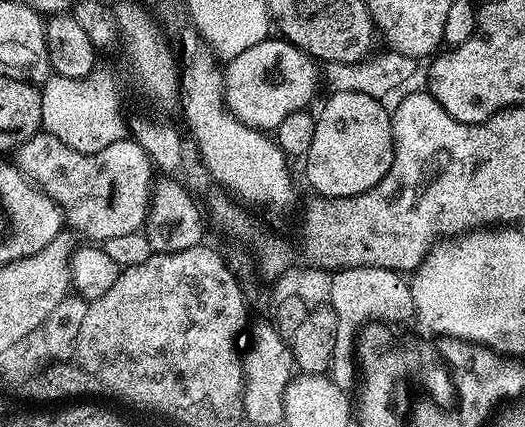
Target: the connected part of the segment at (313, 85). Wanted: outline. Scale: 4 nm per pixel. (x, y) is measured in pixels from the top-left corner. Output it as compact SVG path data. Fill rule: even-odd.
M267 39L256 43L256 47L248 47L248 51L236 55L236 59L225 62L224 65L226 105L229 106L230 113L240 119L240 123L263 131L272 131L287 115L292 115L301 109L309 110L311 108L310 104L314 101L314 96L318 93L319 66L314 58L309 57L304 50L297 49L291 41L285 39L274 40Z

